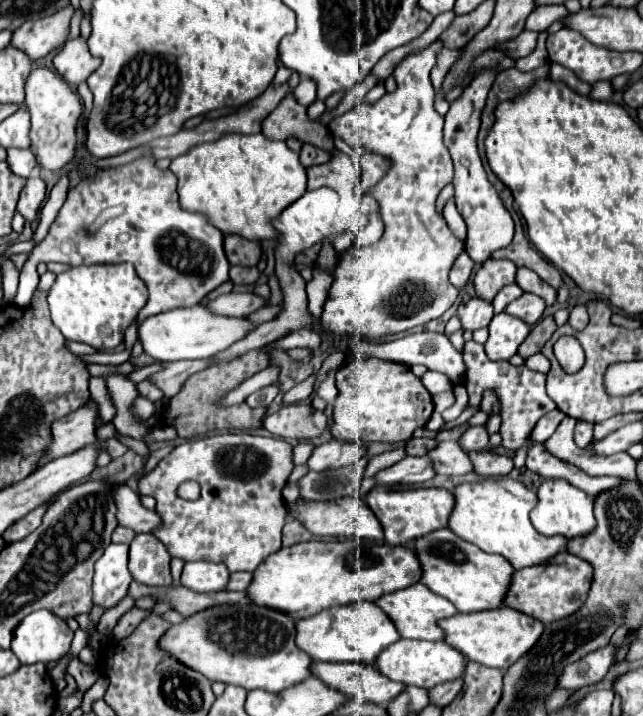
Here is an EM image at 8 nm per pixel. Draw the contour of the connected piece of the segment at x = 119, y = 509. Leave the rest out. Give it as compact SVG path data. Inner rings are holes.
M116 485L112 499L116 503L116 519L120 525L134 529L136 533L150 533L160 525L156 511L148 511L140 505L138 495L128 485Z

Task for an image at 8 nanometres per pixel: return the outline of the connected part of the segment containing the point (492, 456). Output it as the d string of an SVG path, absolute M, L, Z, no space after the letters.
M484 447L480 451L470 451L468 457L474 463L474 471L484 477L506 477L514 467L510 457L498 455L492 447Z

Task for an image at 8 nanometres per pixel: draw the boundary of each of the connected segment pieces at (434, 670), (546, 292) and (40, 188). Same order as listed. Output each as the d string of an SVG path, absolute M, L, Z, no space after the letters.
M400 639L398 643L392 643L386 647L374 661L374 667L386 675L392 681L398 681L402 685L416 685L424 689L432 689L438 683L444 683L448 679L458 679L464 675L466 659L464 655L456 653L454 647L448 647L444 641L406 641Z
M526 267L518 269L516 283L518 283L526 293L540 295L540 297L546 301L546 305L552 305L552 303L556 301L556 289L548 287L544 281L540 281L540 277L536 277L534 271L528 271Z
M30 177L22 195L20 195L20 201L16 205L16 213L20 213L24 217L24 221L32 223L42 207L46 199L46 185L40 177Z

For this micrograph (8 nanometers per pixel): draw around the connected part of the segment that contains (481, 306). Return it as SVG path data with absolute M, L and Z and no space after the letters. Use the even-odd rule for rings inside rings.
M472 297L466 303L458 305L458 317L462 321L462 327L468 331L476 331L480 327L486 327L490 323L492 315L494 315L492 305L484 299L478 299L478 297Z

